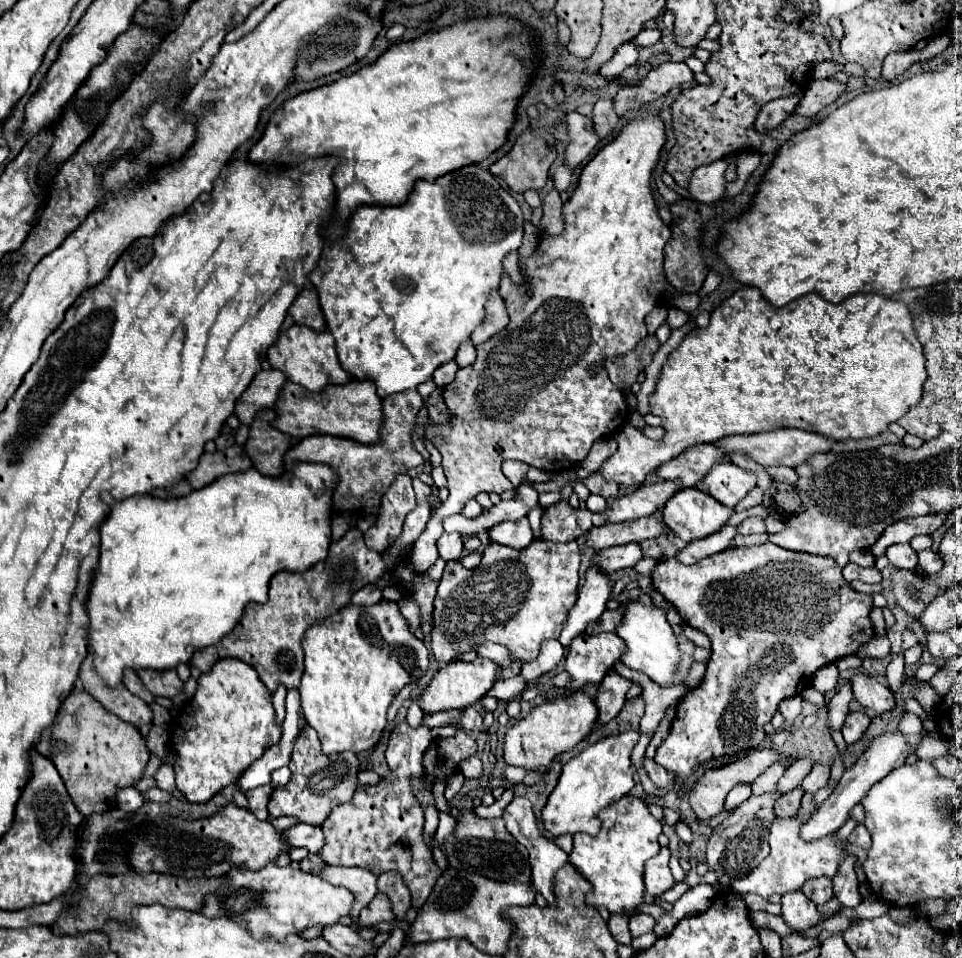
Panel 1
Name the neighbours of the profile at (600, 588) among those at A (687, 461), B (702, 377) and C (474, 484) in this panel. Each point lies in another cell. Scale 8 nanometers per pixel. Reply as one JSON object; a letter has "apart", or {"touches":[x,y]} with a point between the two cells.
{"A":"apart","B":"apart","C":"apart"}

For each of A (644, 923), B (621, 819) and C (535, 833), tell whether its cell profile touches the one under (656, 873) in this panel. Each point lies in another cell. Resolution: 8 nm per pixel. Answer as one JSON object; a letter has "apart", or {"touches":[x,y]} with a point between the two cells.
{"A":"apart","B":{"touches":[644,870]},"C":"apart"}

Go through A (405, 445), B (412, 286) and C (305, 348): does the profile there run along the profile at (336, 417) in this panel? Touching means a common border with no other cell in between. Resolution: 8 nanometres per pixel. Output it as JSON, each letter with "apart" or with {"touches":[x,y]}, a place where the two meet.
{"A":{"touches":[352,439]},"B":{"touches":[374,384]},"C":{"touches":[322,389]}}

